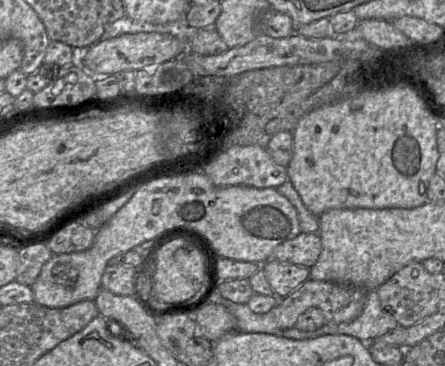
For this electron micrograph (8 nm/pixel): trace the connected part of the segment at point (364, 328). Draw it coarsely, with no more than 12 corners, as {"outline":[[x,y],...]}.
{"outline":[[376,290],[366,291],[361,314],[351,322],[315,331],[281,331],[287,339],[348,335],[368,343],[398,326]]}

